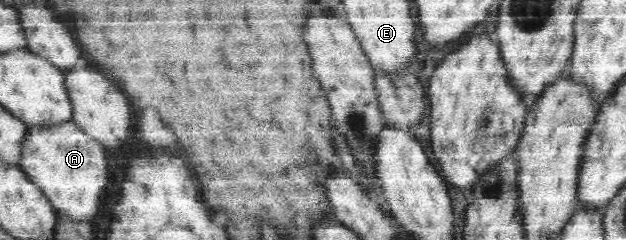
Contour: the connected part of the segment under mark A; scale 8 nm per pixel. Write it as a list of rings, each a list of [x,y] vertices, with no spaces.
[[[73,121],[55,127],[29,127],[24,156],[17,165],[39,185],[56,210],[77,222],[93,222],[111,182],[105,147]]]

